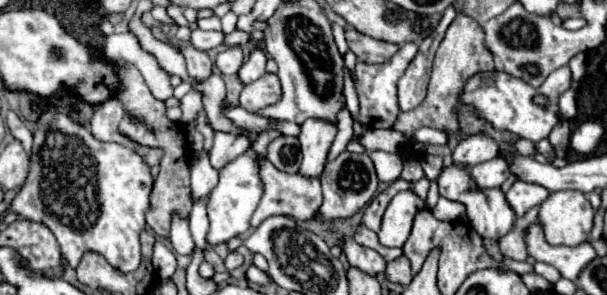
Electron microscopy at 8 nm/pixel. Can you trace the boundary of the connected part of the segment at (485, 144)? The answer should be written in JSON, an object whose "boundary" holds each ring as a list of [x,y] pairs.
{"boundary":[[[474,134],[464,142],[458,142],[452,152],[452,162],[464,168],[472,168],[476,164],[496,158],[496,148],[500,148],[500,144],[488,134]]]}

